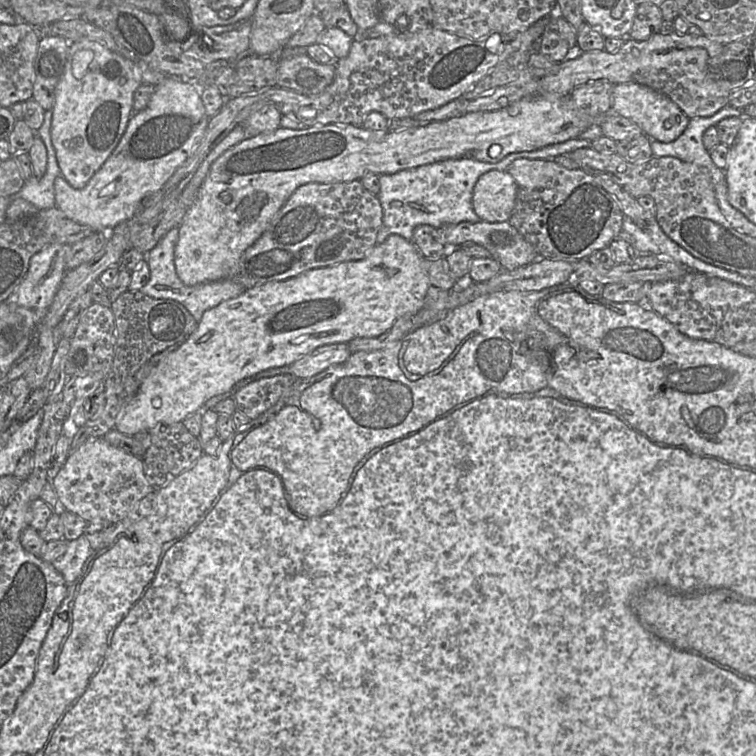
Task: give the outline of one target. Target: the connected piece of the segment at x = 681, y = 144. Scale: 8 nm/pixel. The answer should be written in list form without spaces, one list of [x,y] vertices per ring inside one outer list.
[[[729,104],[720,109],[710,117],[694,117],[689,119],[689,123],[684,132],[674,141],[664,143],[651,140],[651,149],[655,157],[671,156],[684,162],[698,166],[707,174],[712,185],[718,192],[719,208],[723,212],[724,197],[727,197],[727,182],[724,169],[718,168],[710,157],[710,152],[704,147],[703,134],[710,126],[726,117],[745,117],[742,110],[734,108]]]

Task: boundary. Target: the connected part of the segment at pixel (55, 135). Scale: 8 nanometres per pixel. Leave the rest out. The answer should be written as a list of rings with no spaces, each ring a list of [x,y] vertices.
[[[82,39],[69,43],[65,68],[55,88],[50,138],[60,175],[70,186],[75,189],[84,188],[115,149],[133,114],[133,95],[141,84],[139,69],[99,42]]]

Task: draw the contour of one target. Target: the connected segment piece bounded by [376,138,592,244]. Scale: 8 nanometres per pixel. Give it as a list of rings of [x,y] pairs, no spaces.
[[[574,138],[534,150],[511,153],[497,163],[481,162],[472,158],[447,159],[415,168],[400,170],[394,174],[379,175],[380,191],[377,197],[383,209],[382,225],[376,244],[382,244],[390,235],[399,235],[413,242],[413,232],[418,225],[430,225],[437,229],[461,222],[482,221],[472,205],[474,186],[483,174],[492,171],[507,171],[516,159],[555,158],[580,148],[591,147],[592,142]]]

